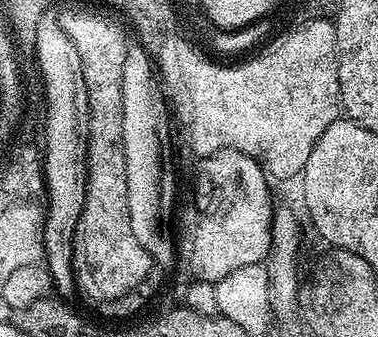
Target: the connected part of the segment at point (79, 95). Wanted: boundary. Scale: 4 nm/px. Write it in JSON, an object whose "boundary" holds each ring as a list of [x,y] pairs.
{"boundary":[[[57,20],[49,23],[47,28],[37,34],[34,61],[39,62],[39,70],[43,73],[43,90],[47,93],[47,126],[45,122],[43,160],[47,197],[43,220],[43,251],[47,257],[47,271],[51,274],[54,293],[64,300],[69,300],[76,295],[73,240],[77,232],[77,220],[81,220],[87,191],[87,143],[85,141],[85,119],[88,115],[87,93],[81,72],[81,56],[77,56],[77,48],[73,40],[69,40],[65,28]]]}

